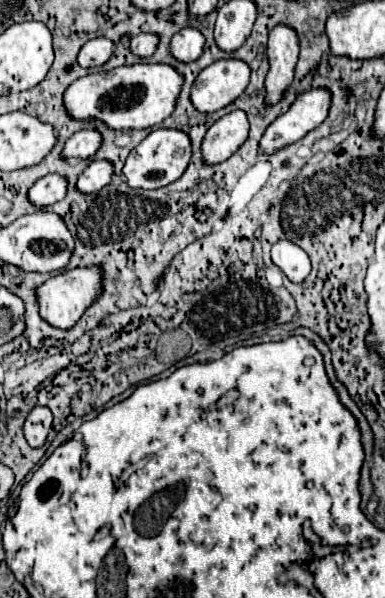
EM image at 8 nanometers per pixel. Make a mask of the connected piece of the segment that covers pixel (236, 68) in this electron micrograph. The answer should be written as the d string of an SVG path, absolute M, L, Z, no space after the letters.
M220 59L202 69L192 83L190 101L200 113L214 113L226 101L242 95L250 79L250 67L238 59Z

